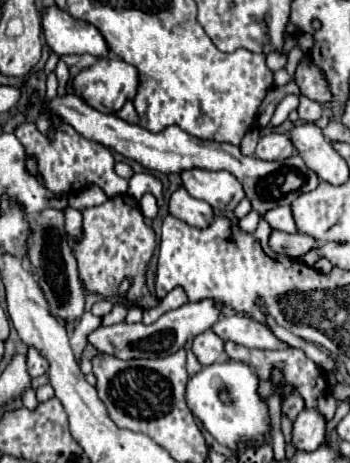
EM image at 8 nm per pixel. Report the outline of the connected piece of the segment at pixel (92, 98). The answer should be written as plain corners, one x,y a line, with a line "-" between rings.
109,56
109,58
101,58
95,66
91,68
83,68
75,78
73,78
73,86
75,92
93,108
97,108
99,112
105,114
113,114
117,112
127,100
135,98
137,88
139,88
139,72
135,70
135,66
123,62
119,56

